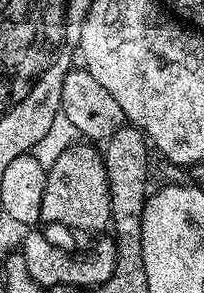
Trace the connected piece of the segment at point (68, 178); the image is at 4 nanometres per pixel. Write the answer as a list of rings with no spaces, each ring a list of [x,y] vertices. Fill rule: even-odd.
[[[78,141],[67,148],[45,172],[43,189],[42,220],[47,224],[58,223],[73,231],[101,231],[111,223],[109,182],[105,172],[102,152],[92,142]]]

